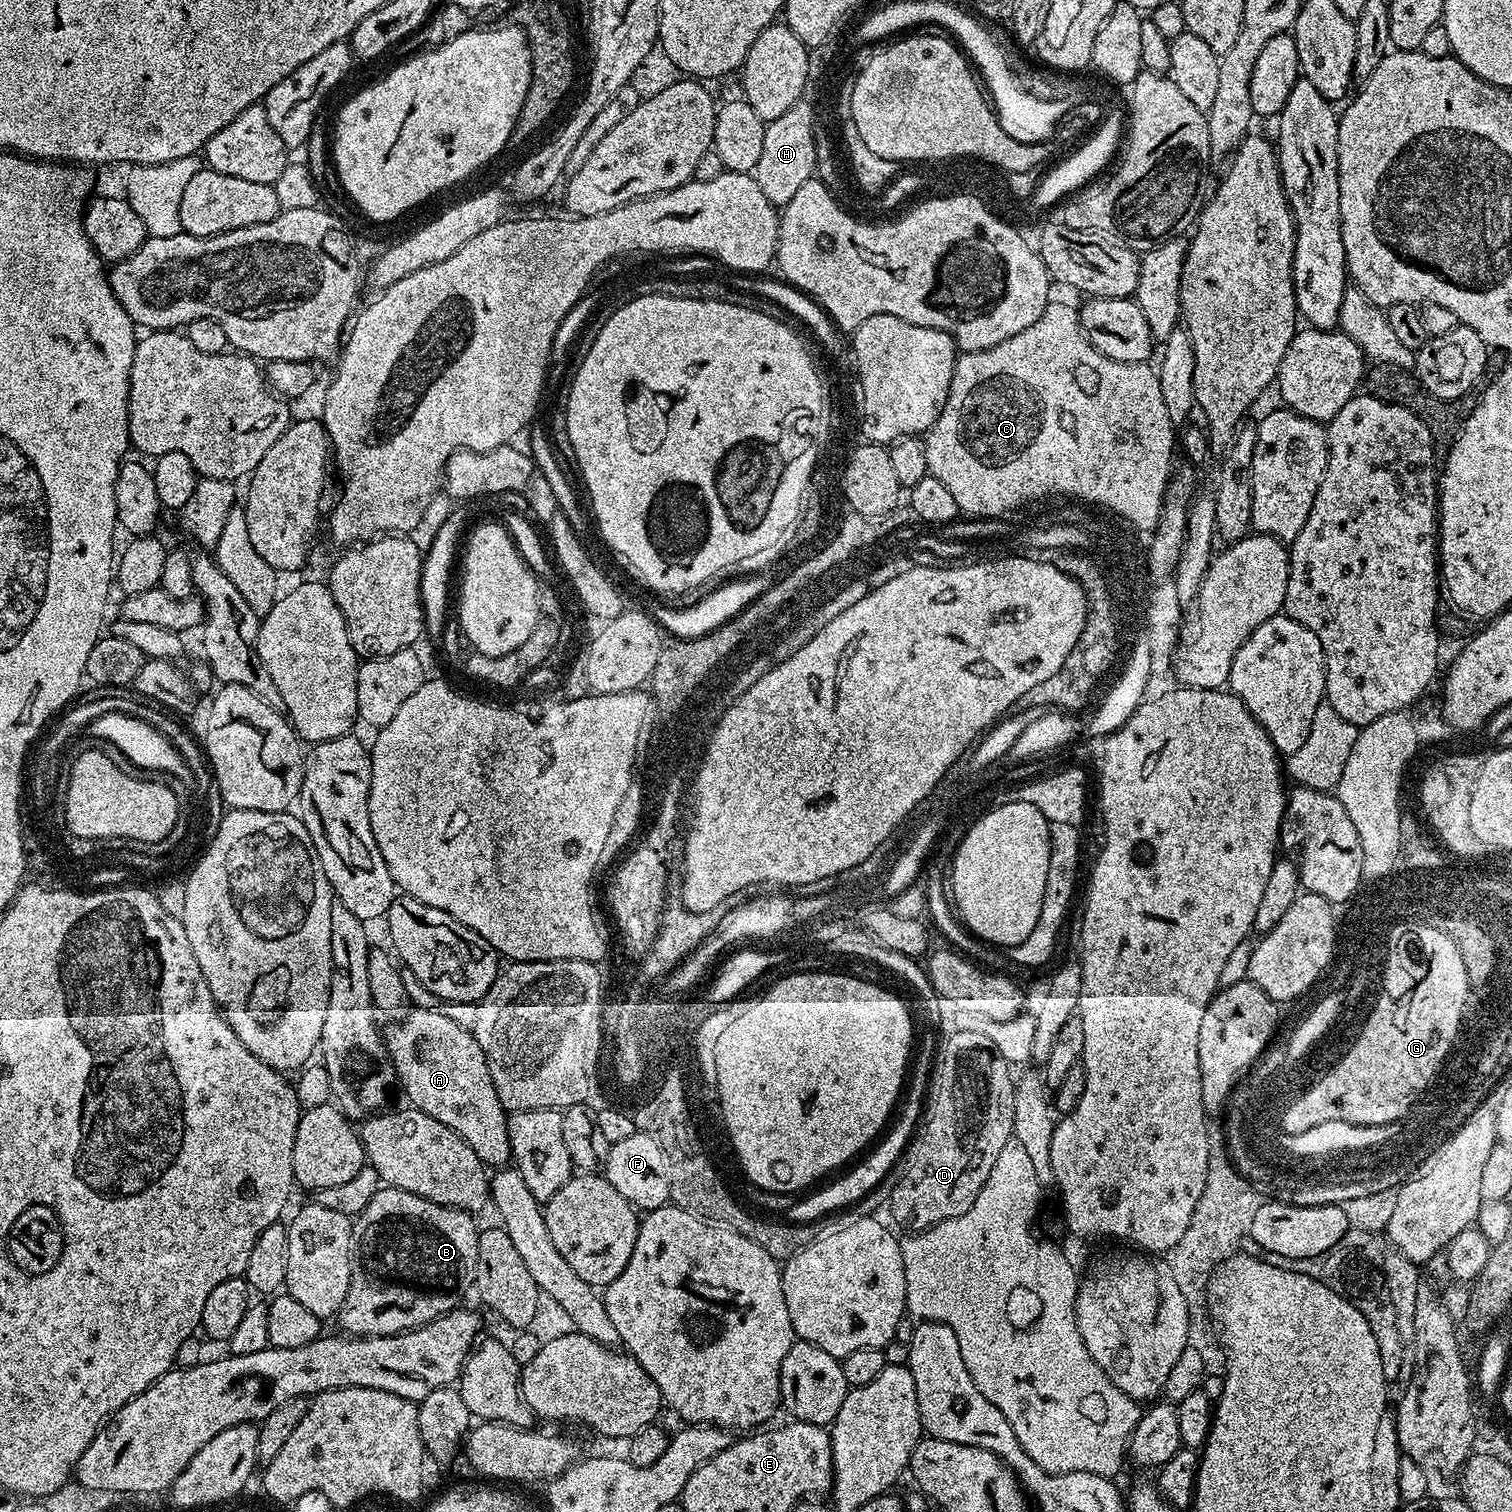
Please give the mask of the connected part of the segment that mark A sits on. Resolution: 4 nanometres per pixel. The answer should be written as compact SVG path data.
M416 1006L405 1011L403 1016L404 1021L400 1024L400 1032L390 1036L387 1045L388 1054L392 1057L392 1065L396 1068L399 1087L401 1089L404 1087L404 1092L408 1095L407 1103L416 1111L426 1113L430 1118L442 1122L442 1126L457 1132L470 1146L470 1150L478 1154L478 1158L484 1165L507 1165L513 1159L508 1133L509 1113L498 1098L498 1090L494 1090L486 1054L482 1046L478 1046L476 1037L469 1029L458 1025L437 1009L422 1009Z

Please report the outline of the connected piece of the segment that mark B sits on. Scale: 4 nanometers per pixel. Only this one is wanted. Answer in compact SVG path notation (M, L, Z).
M382 1186L374 1194L360 1215L355 1217L352 1226L352 1273L350 1274L350 1290L346 1290L346 1298L342 1302L338 1313L338 1321L345 1333L350 1336L393 1336L399 1332L409 1332L421 1328L423 1324L434 1322L440 1316L445 1316L453 1308L461 1307L464 1291L473 1287L478 1266L478 1238L481 1229L476 1228L477 1217L462 1208L451 1208L438 1202L430 1202L430 1198L422 1198L418 1194L410 1194L401 1188Z

